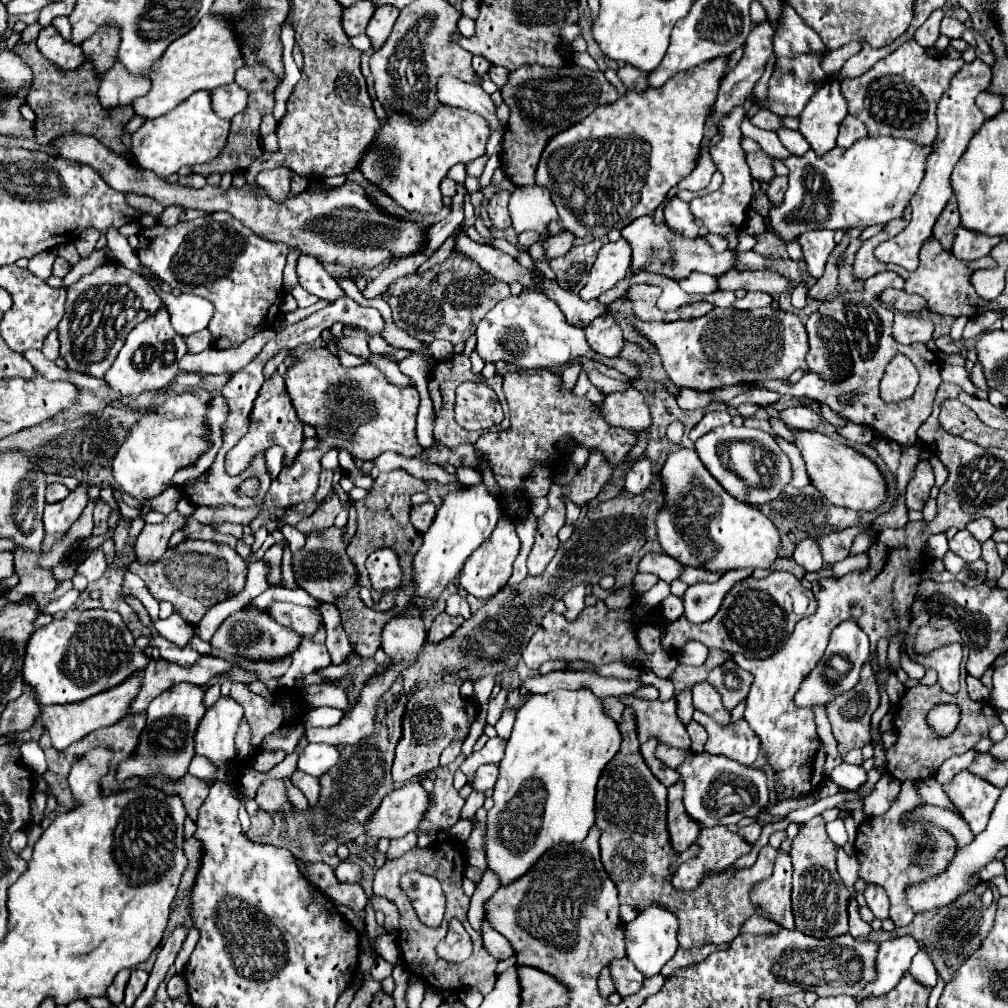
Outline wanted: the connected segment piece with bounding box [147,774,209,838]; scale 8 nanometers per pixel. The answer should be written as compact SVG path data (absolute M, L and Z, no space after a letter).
M189 774L185 778L181 778L181 782L177 782L177 786L165 784L159 778L157 780L151 780L151 784L147 784L147 786L155 786L155 788L163 790L167 796L179 796L183 800L185 810L187 810L183 834L185 834L185 838L193 836L195 828L197 828L197 810L203 804L203 800L207 798L209 786L203 780L197 780L197 778L189 776Z

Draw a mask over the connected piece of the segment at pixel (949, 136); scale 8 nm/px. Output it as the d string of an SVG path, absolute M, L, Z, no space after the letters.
M975 60L971 64L965 64L957 74L955 78L951 80L951 86L949 90L943 94L939 106L937 106L937 120L939 120L939 136L935 140L935 152L929 156L927 160L927 170L925 170L925 176L921 180L921 186L919 190L915 192L915 196L911 198L911 210L913 210L913 218L909 222L909 226L897 234L895 238L887 240L887 242L881 242L877 248L875 248L875 258L879 262L885 262L885 264L897 264L909 272L913 272L917 266L919 266L919 250L921 246L925 244L925 240L929 240L931 236L931 230L933 230L933 224L935 220L939 218L941 210L945 208L945 204L951 200L953 192L951 192L951 184L949 184L949 178L951 178L951 172L957 164L957 160L963 156L963 152L967 150L969 146L969 140L973 138L973 134L983 126L985 122L985 114L975 106L975 98L979 92L985 92L991 84L991 66L985 64L983 60Z

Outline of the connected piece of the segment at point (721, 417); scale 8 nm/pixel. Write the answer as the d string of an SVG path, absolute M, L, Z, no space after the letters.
M707 412L707 414L701 418L701 422L689 432L689 438L691 438L691 442L697 442L697 438L701 438L703 434L711 432L711 430L717 428L717 426L731 424L731 420L733 420L733 416L731 416L729 412Z

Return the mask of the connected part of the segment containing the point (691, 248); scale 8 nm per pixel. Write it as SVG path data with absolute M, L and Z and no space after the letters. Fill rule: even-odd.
M641 216L639 220L633 220L627 228L621 230L621 238L631 242L629 274L639 274L641 270L645 270L645 272L659 274L659 276L665 276L665 278L671 278L671 280L689 278L689 274L693 274L693 272L719 276L719 274L731 270L733 262L735 262L735 254L731 250L715 254L713 248L705 242L705 238L697 236L697 238L687 240L685 236L679 236L675 230L671 230L667 222L657 224L653 220L653 216ZM665 260L673 260L673 264L667 266L667 264L663 264Z

